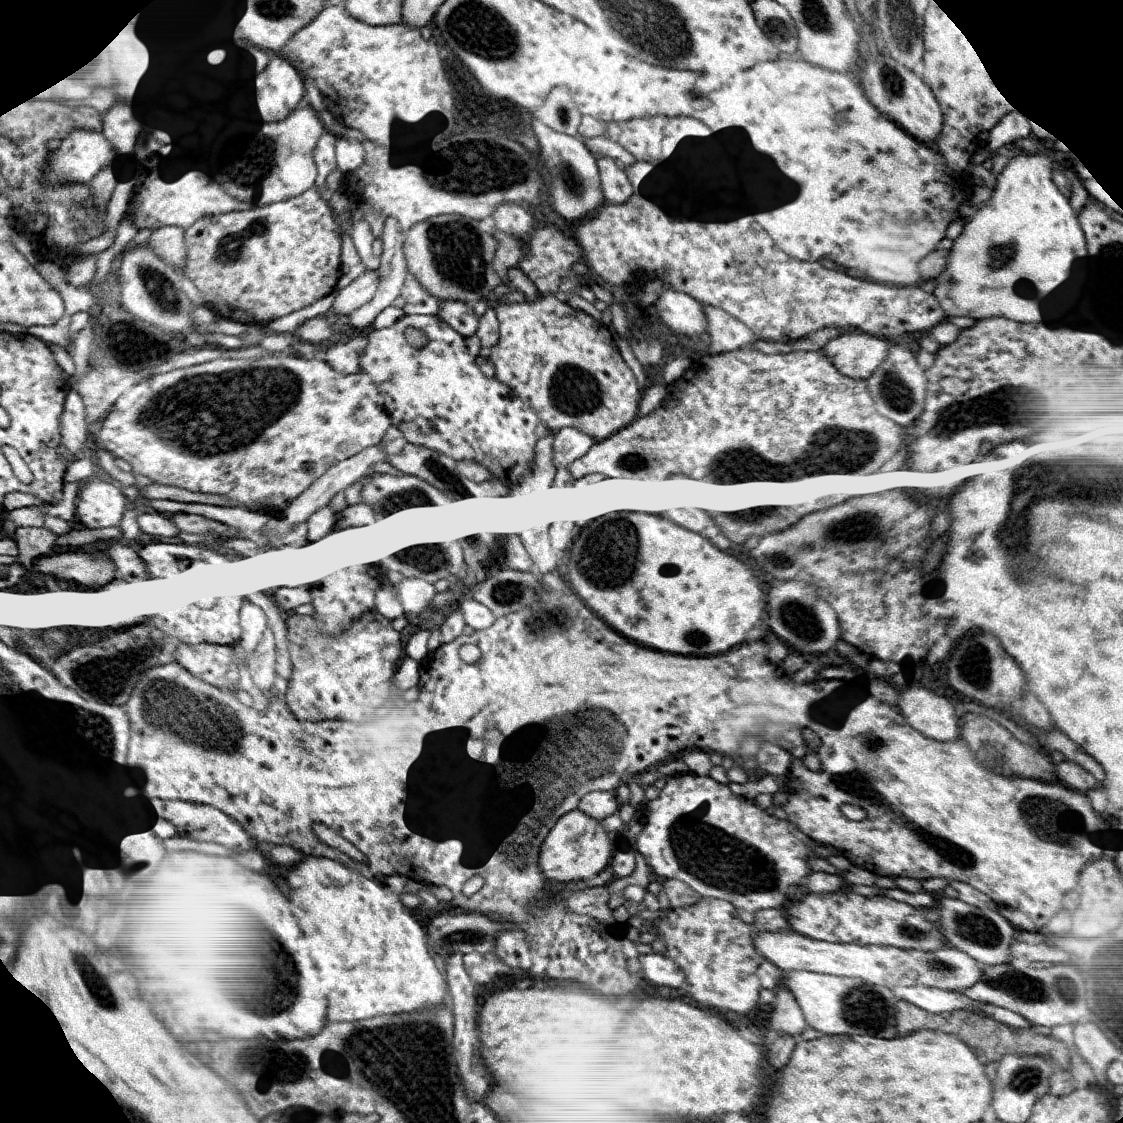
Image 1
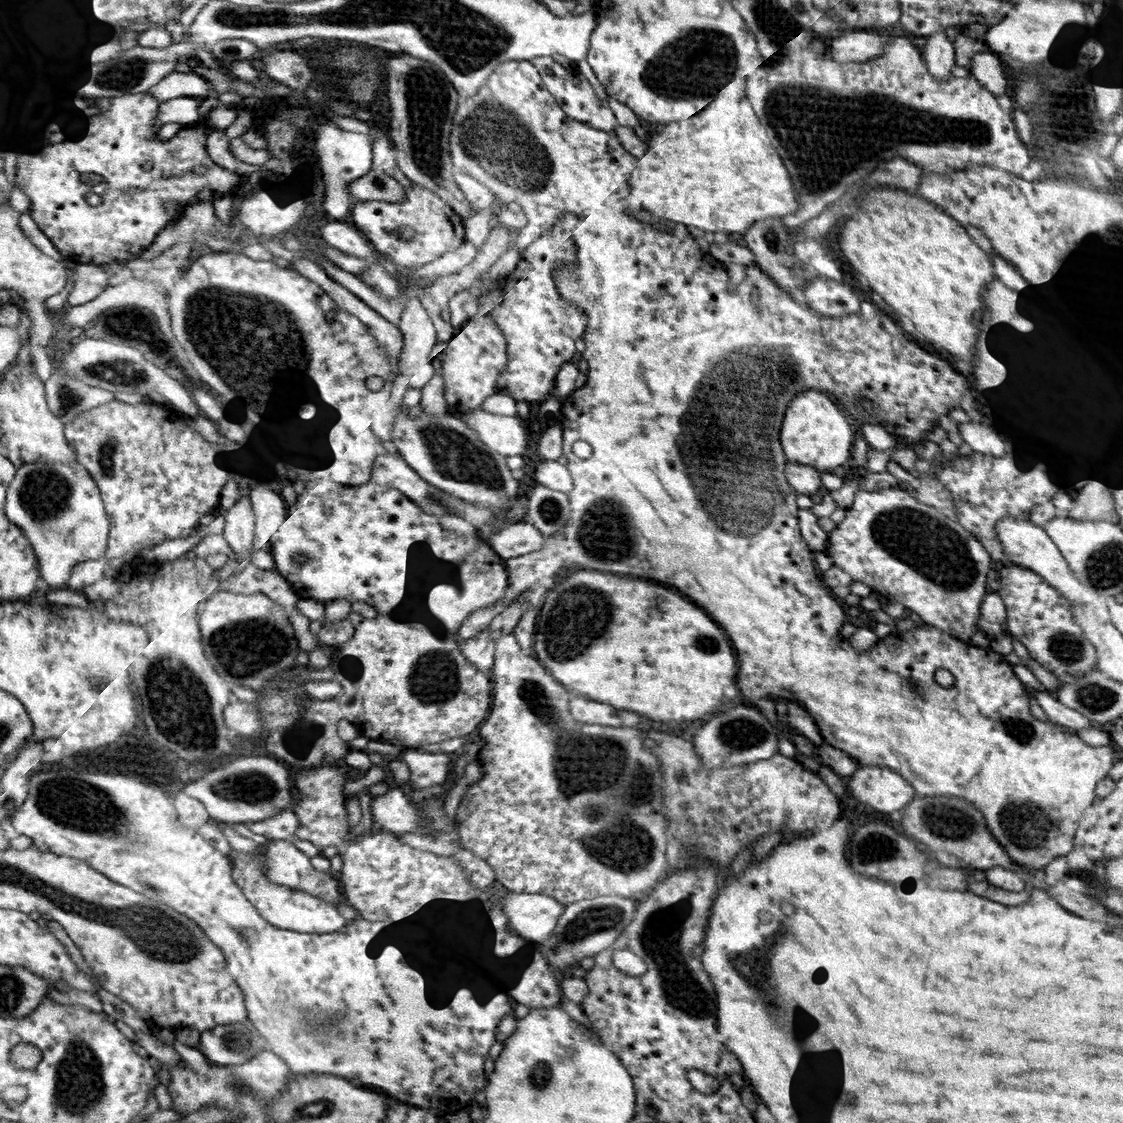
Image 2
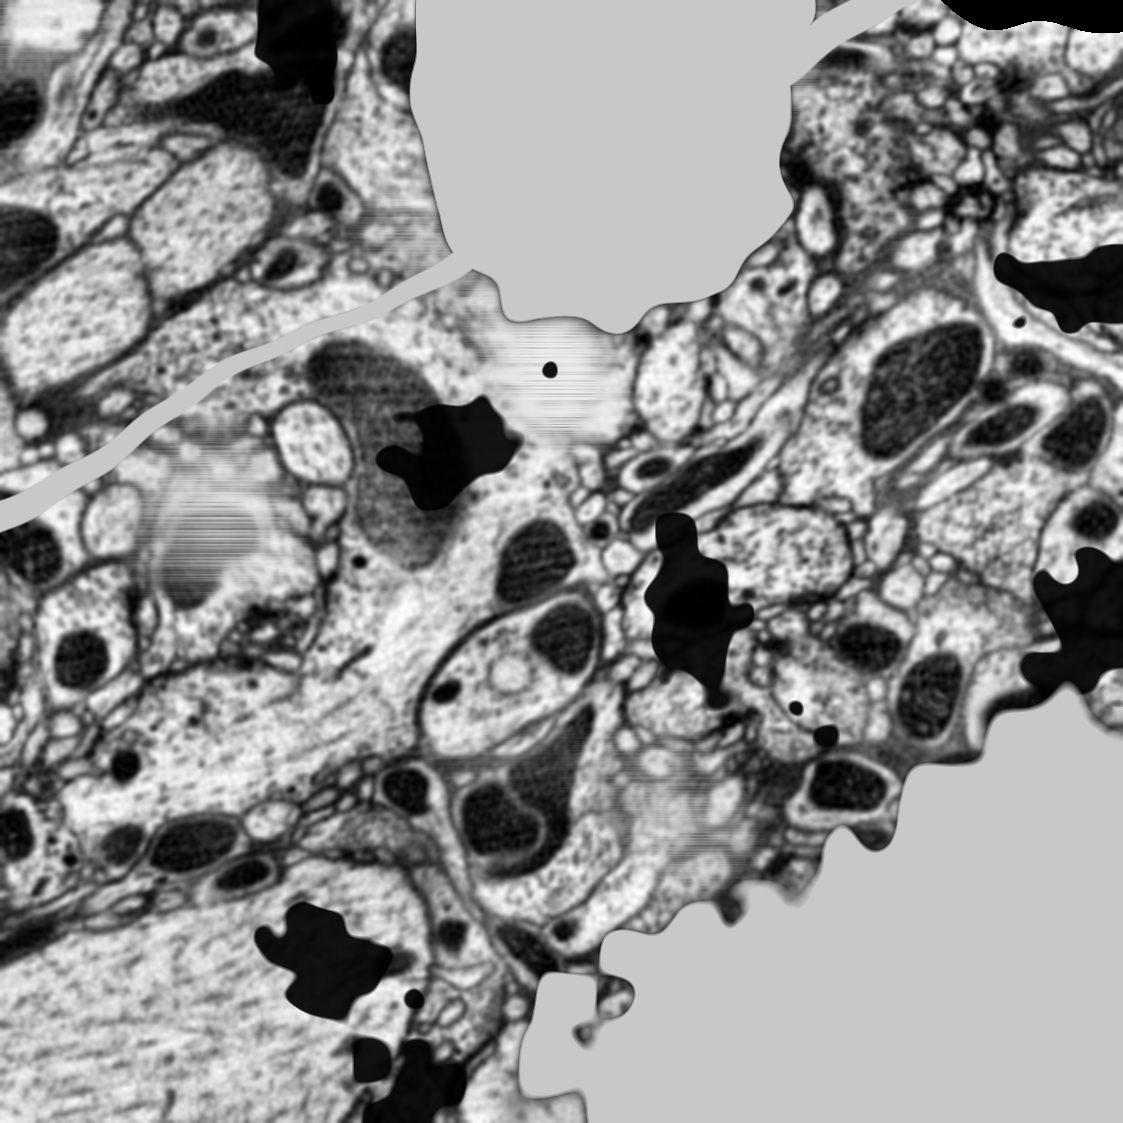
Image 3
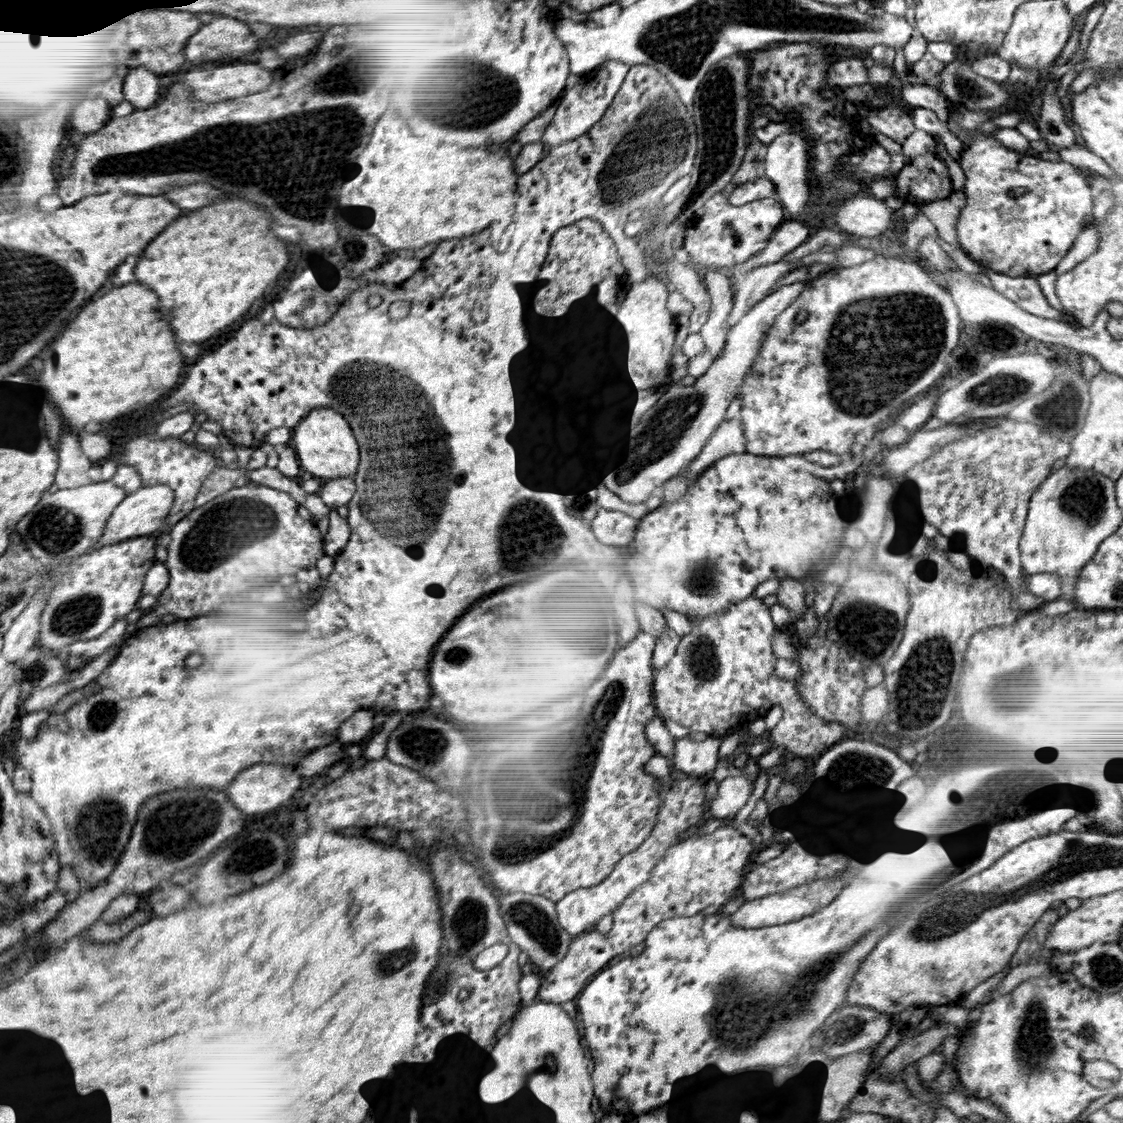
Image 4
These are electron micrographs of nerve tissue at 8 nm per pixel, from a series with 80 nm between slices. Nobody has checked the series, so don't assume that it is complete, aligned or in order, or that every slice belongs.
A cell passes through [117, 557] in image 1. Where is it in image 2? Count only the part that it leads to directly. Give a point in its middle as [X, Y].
[377, 185]

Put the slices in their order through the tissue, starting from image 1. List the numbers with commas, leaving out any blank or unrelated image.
1, 2, 4, 3

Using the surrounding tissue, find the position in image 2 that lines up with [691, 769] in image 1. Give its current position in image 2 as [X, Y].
[830, 569]

